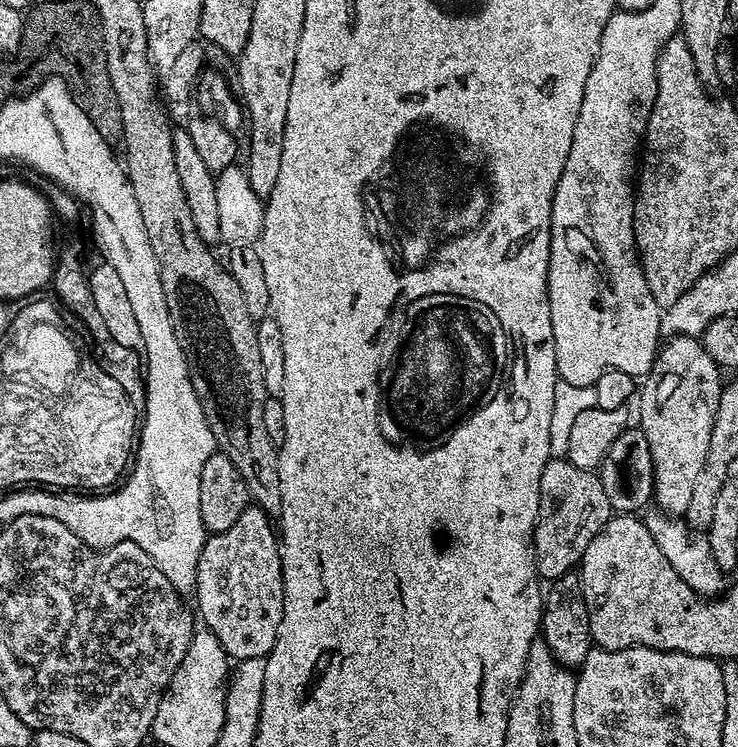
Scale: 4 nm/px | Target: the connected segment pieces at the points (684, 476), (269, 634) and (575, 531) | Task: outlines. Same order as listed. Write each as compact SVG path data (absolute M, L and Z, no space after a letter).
M674 336L661 343L656 360L638 388L640 421L638 427L650 442L650 458L654 458L654 504L668 516L683 518L686 506L690 506L690 493L694 490L694 478L698 478L706 462L706 450L710 446L710 434L714 427L714 414L718 414L718 398L722 387L722 369L706 354L703 343L695 336Z
M250 506L246 510L242 510L242 514L238 514L238 520L234 522L234 526L230 526L230 530L213 532L205 539L202 546L202 554L198 558L198 566L196 567L195 596L196 604L200 607L200 616L204 619L201 620L203 627L212 632L214 638L218 638L218 642L224 648L225 656L236 662L244 659L267 657L268 651L274 646L274 638L278 638L278 622L282 622L282 610L284 609L284 583L282 582L282 566L280 565L280 542L277 529L274 527L273 517L258 507Z
M567 458L549 459L540 479L540 505L533 538L536 569L541 581L551 582L562 574L573 571L579 565L582 554L586 554L586 546L590 546L594 534L598 534L598 530L606 526L613 514L610 498L606 498L606 490L602 490L602 482L593 469L574 466Z

